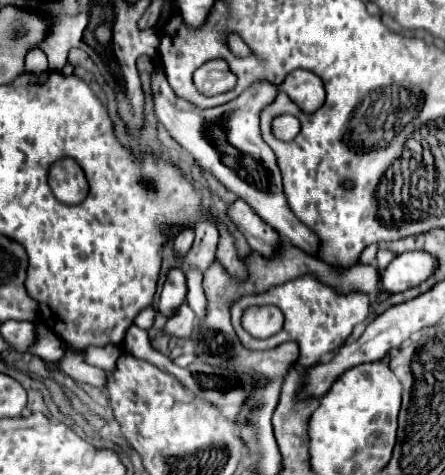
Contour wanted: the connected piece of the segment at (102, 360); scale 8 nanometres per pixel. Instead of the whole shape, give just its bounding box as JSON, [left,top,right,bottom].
[84,345,122,373]

